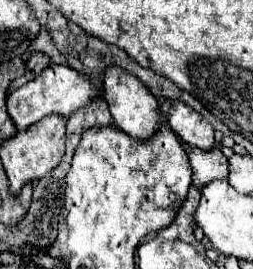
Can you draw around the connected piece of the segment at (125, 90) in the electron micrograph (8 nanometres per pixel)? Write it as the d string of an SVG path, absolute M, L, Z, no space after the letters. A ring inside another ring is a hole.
M108 67L102 77L102 91L104 91L104 101L110 107L114 125L120 127L124 133L128 133L134 139L148 139L150 135L156 133L158 123L160 123L160 113L158 113L158 103L152 97L152 93L144 87L142 81L138 81L134 75L120 67Z

